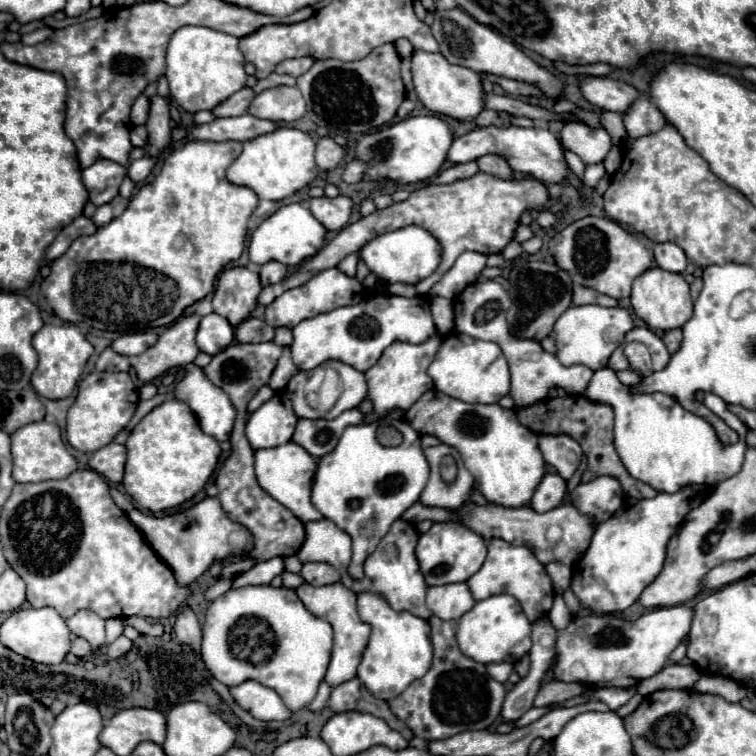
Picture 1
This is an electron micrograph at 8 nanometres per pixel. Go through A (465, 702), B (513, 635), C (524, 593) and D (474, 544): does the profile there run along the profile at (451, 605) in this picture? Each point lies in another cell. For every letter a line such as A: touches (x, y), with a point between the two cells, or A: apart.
A: touches (442, 619)
B: touches (465, 611)
C: touches (470, 592)
D: touches (447, 583)

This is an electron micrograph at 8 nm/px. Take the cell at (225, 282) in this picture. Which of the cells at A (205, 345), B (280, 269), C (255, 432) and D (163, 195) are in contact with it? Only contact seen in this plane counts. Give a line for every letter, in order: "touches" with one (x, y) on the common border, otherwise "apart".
A: touches (225, 318)
B: touches (259, 278)
C: apart
D: touches (217, 277)

